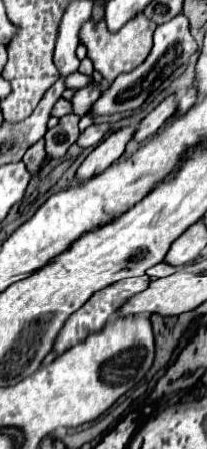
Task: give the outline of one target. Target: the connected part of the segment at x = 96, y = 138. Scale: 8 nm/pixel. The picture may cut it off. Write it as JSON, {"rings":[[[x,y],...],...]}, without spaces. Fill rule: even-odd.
{"rings":[[[91,125],[91,127],[87,127],[83,133],[81,133],[81,137],[77,139],[77,145],[81,147],[81,149],[87,149],[87,147],[93,147],[93,145],[97,145],[103,137],[105,137],[105,133],[107,133],[107,127],[109,125]]]}

